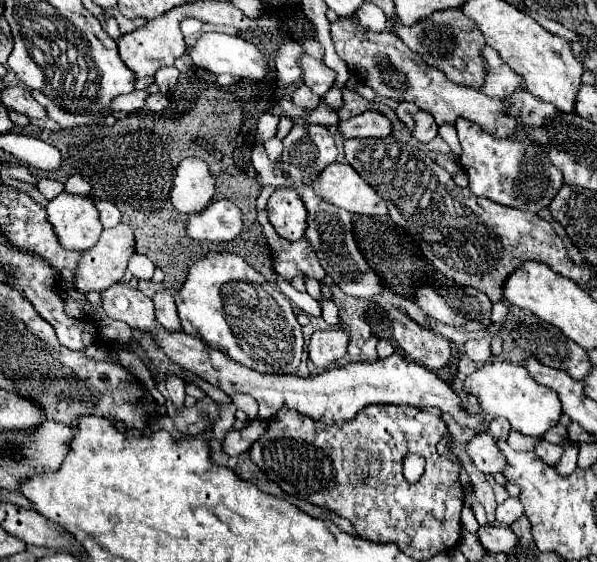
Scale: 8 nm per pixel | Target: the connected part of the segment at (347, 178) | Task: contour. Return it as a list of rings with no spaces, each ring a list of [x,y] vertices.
[[[328,164],[308,184],[326,202],[344,208],[352,214],[384,216],[388,212],[384,200],[358,176],[358,172],[350,164]]]

